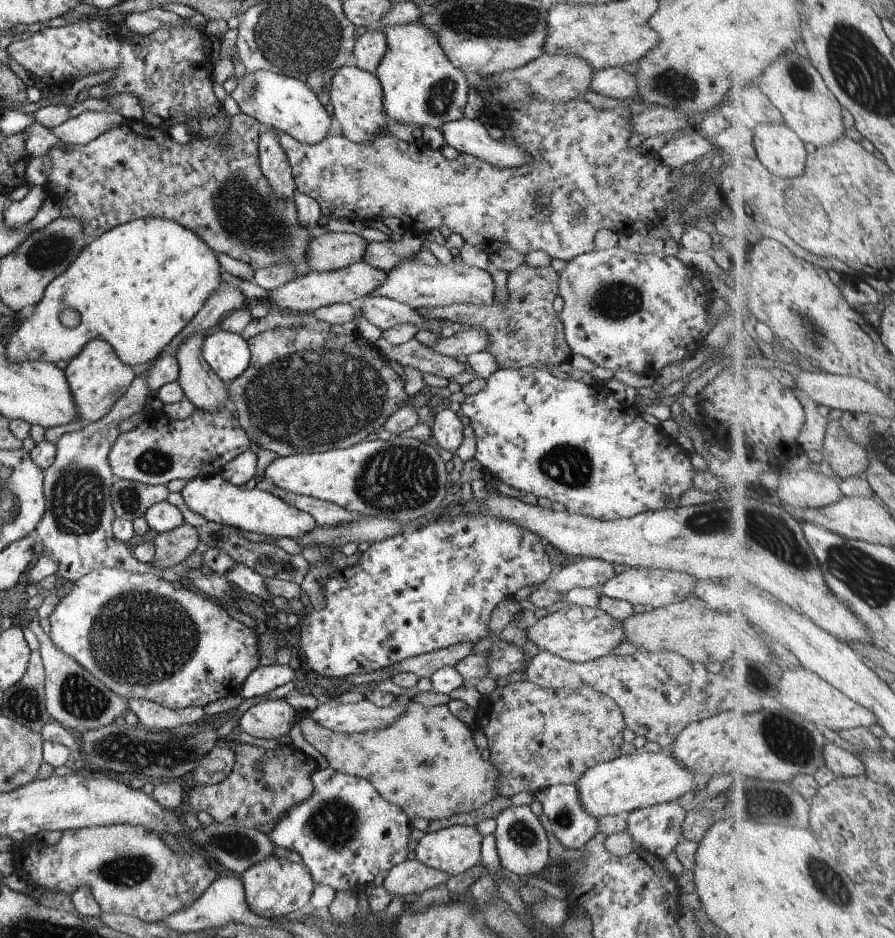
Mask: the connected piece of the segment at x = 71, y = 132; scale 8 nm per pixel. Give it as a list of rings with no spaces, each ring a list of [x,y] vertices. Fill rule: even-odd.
[[[87,111],[71,117],[49,130],[65,145],[85,146],[102,132],[123,120],[123,117],[116,113]]]

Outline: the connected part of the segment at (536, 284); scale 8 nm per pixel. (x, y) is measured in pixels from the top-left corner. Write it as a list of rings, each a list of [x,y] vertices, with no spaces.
[[[523,262],[510,270],[506,279],[506,288],[509,294],[509,305],[502,306],[498,303],[489,307],[478,307],[470,304],[450,304],[440,307],[419,307],[413,309],[423,320],[436,319],[438,322],[450,323],[456,321],[463,327],[472,326],[485,329],[488,334],[490,344],[485,351],[494,356],[499,366],[503,369],[518,369],[519,367],[534,366],[540,369],[555,371],[555,368],[562,364],[571,354],[570,348],[564,339],[564,330],[558,314],[553,311],[551,304],[553,298],[558,295],[558,272],[553,271],[553,267],[542,266],[532,267]]]

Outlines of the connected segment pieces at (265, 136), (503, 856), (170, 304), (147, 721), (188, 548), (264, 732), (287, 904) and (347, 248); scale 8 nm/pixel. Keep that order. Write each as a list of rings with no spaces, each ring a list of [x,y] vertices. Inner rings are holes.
[[[260,126],[258,133],[258,165],[268,180],[272,193],[292,198],[294,182],[290,164],[278,141],[278,130]]]
[[[508,804],[496,815],[493,817],[496,827],[492,833],[500,866],[517,876],[534,875],[547,867],[547,836],[531,809],[527,805],[514,807]]]
[[[144,218],[135,219],[125,224],[116,226],[107,232],[101,234],[99,238],[88,240],[80,253],[73,259],[73,262],[65,269],[60,275],[57,275],[49,284],[44,288],[40,301],[36,304],[29,318],[21,320],[21,324],[16,328],[16,331],[11,336],[6,346],[5,356],[6,358],[15,363],[25,361],[45,361],[55,364],[59,360],[65,362],[70,361],[80,350],[81,347],[90,340],[101,339],[104,340],[114,350],[117,358],[120,358],[121,362],[128,364],[134,369],[138,369],[139,366],[145,366],[151,359],[154,359],[166,346],[166,344],[178,333],[183,330],[183,327],[201,310],[201,307],[205,304],[205,301],[218,289],[219,282],[221,282],[221,272],[223,268],[219,266],[217,261],[217,254],[209,248],[201,240],[198,234],[195,234],[189,227],[181,226],[181,223],[175,222],[173,219]],[[63,310],[75,310],[79,314],[79,324],[68,328],[61,324],[59,320],[59,314]]]
[[[126,699],[126,706],[138,718],[140,726],[155,731],[166,731],[205,717],[201,707],[168,709],[147,699]]]
[[[187,523],[157,533],[153,542],[154,557],[149,563],[154,569],[153,573],[163,571],[175,564],[183,564],[183,560],[195,550],[199,541],[197,531]]]
[[[276,699],[259,702],[244,711],[239,718],[236,731],[246,732],[249,736],[254,736],[255,738],[277,738],[283,734],[288,734],[289,729],[295,723],[297,715],[298,712],[283,700]]]
[[[269,855],[246,868],[240,874],[240,881],[249,910],[257,916],[270,919],[307,906],[314,887],[310,872],[302,861],[291,862],[287,858],[278,858],[274,855]]]
[[[317,231],[308,242],[306,262],[311,271],[334,271],[359,262],[366,240],[354,233]]]

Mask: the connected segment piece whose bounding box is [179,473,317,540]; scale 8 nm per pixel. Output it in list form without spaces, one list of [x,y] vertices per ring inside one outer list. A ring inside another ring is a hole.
[[[218,473],[197,476],[180,490],[184,503],[195,514],[205,520],[213,521],[233,529],[255,532],[265,536],[284,537],[296,540],[298,536],[312,531],[317,526],[316,520],[307,512],[285,504],[280,498],[256,487],[248,490],[237,488],[223,480]]]

